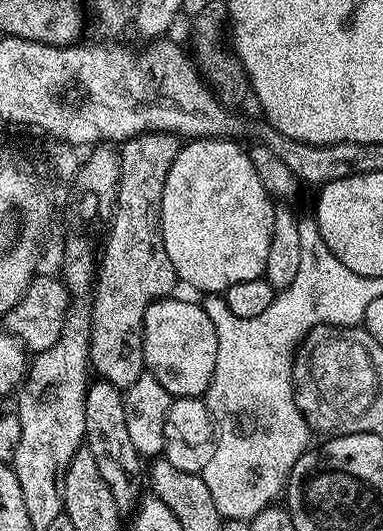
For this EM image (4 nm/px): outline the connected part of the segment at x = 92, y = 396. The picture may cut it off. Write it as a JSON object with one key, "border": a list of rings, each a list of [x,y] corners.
{"border":[[[103,380],[93,381],[89,385],[86,392],[84,437],[86,449],[94,452],[94,461],[98,464],[98,472],[102,472],[102,480],[106,480],[106,488],[114,492],[114,504],[121,512],[135,511],[146,490],[146,466],[140,463],[143,462],[142,456],[134,448],[134,440],[130,440],[130,431],[126,428],[121,387]]]}

